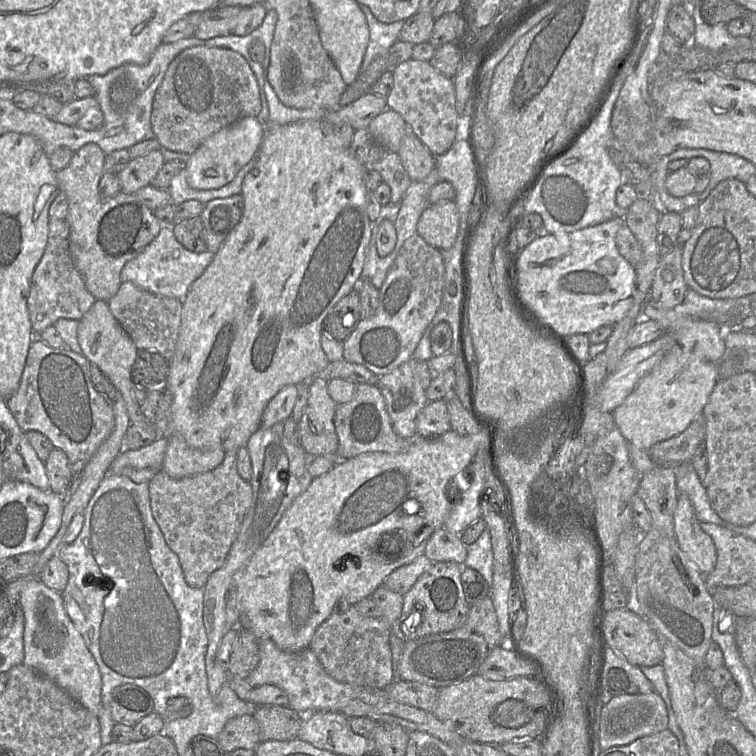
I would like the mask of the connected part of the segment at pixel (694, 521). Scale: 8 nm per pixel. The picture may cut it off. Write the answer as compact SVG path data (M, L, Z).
M684 493L678 494L673 520L679 548L703 575L712 572L717 562L714 542L701 529L691 501Z

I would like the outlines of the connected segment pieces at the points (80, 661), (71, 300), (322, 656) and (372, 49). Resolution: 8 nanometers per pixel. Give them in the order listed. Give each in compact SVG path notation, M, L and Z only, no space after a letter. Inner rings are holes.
M38 577L31 578L21 592L20 605L25 622L23 664L52 680L98 716L102 707L101 673L83 636L68 616L61 593L46 586Z
M49 217L47 245L34 270L27 300L30 321L36 337L47 327L53 326L60 318L79 321L95 301L95 297L87 290L72 260L69 247L69 226L66 220Z
M338 607L315 631L309 648L325 672L355 688L384 691L394 681L390 627L381 618L361 615L356 607Z
M359 3L359 7L364 13L369 28L369 42L360 66L360 73L365 71L374 58L381 54L389 53L390 47L398 40L399 33L405 20L393 23L383 23L379 21L370 8Z

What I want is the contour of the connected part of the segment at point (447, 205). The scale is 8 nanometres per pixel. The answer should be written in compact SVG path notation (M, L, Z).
M454 200L430 204L417 223L417 233L432 247L449 250L456 242L460 215Z

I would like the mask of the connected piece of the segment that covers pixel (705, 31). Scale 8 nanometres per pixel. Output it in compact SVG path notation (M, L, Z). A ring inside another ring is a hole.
M702 1L694 5L690 10L695 23L693 40L690 44L696 44L704 48L720 51L721 49L749 48L750 37L733 37L728 33L727 24L719 23L709 25L705 22L701 13Z

